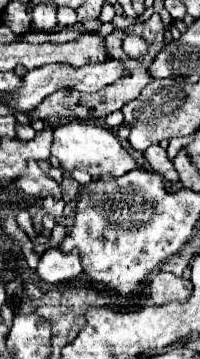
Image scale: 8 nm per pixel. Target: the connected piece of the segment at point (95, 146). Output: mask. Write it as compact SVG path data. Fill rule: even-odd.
M71 121L67 125L53 127L53 135L55 135L55 157L59 159L59 165L63 171L83 169L91 177L97 177L101 173L121 177L121 175L137 169L137 163L121 147L117 135L107 127L99 127L99 125L91 125L91 123L83 123L83 121Z

